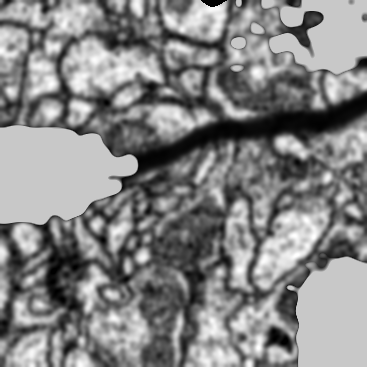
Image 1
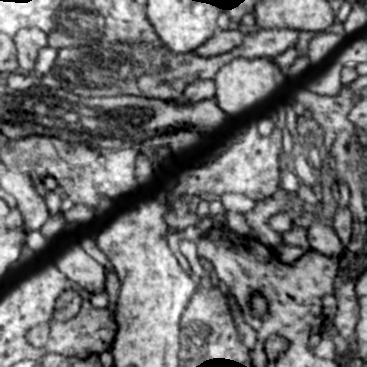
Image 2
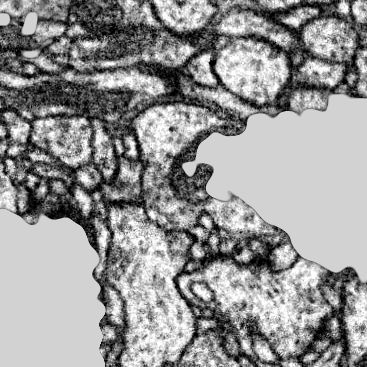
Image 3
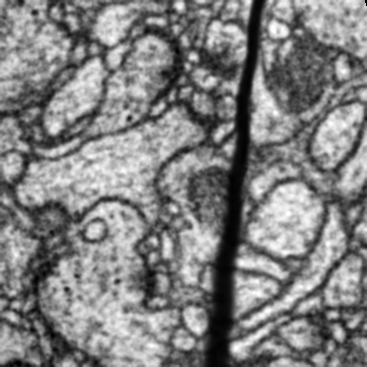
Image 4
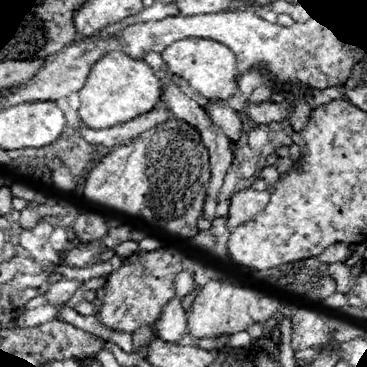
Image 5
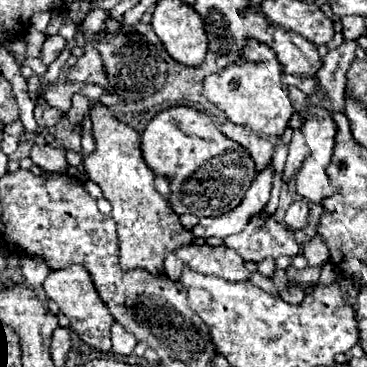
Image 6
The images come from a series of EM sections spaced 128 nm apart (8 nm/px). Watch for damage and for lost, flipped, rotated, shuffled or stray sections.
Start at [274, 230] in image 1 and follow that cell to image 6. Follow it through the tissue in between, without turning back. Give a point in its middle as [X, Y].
[73, 289]

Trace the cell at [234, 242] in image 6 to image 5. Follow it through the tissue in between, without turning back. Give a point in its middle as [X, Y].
[259, 139]

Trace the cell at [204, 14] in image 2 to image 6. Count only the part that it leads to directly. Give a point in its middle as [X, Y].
[182, 30]

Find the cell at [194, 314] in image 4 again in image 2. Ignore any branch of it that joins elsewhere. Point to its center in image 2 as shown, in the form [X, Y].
[325, 241]

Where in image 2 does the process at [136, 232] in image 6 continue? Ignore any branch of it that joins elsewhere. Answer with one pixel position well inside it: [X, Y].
[154, 290]

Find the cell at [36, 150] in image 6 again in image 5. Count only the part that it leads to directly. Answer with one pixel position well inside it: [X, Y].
[61, 292]

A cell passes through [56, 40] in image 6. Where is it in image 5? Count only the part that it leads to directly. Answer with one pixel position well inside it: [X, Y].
[4, 197]

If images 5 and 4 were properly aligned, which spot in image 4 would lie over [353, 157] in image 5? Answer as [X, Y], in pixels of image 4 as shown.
[102, 339]

